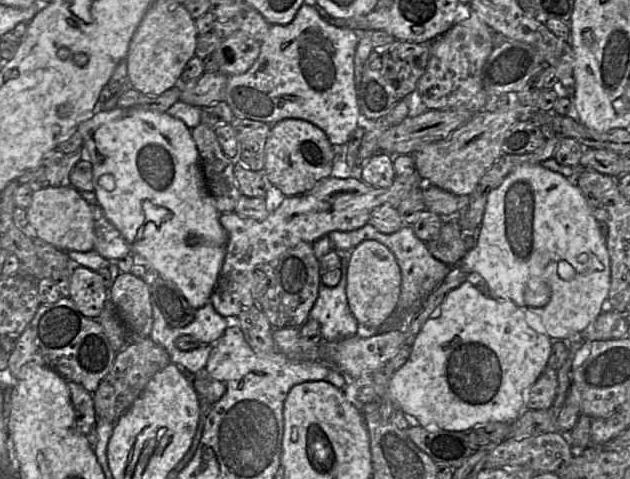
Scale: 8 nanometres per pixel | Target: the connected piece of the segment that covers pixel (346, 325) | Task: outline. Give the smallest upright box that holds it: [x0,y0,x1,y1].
[308,249,358,342]

